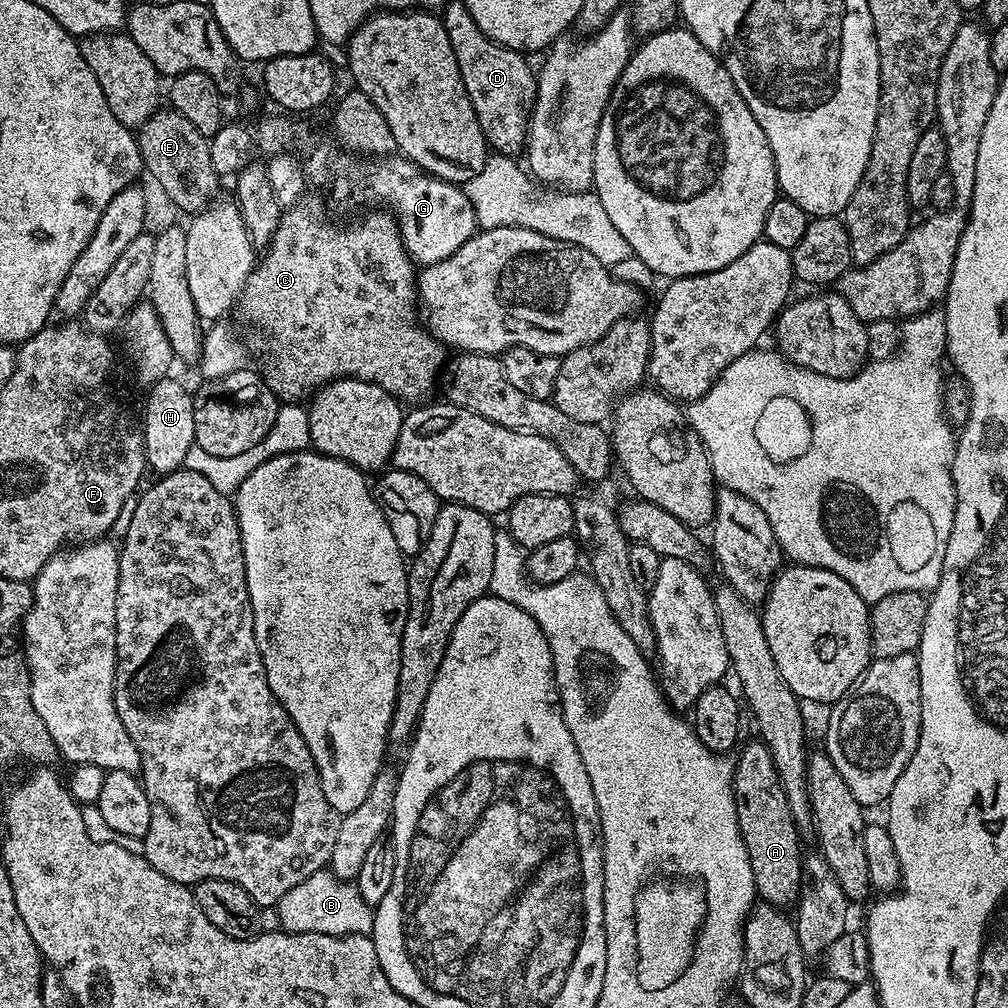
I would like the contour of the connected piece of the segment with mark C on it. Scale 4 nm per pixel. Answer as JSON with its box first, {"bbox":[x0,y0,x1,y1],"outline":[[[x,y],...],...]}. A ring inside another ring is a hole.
{"bbox":[238,198,446,402],"outline":[[[301,198],[281,215],[278,222],[278,230],[274,230],[274,238],[269,242],[266,251],[259,257],[258,263],[249,273],[244,283],[244,289],[240,291],[238,312],[244,315],[248,324],[256,327],[256,332],[261,336],[260,340],[260,368],[263,383],[268,389],[284,402],[300,402],[311,397],[313,393],[331,384],[333,380],[351,378],[365,380],[371,384],[382,386],[391,395],[401,402],[424,402],[429,399],[432,387],[437,387],[438,377],[446,364],[445,345],[436,339],[427,327],[422,326],[418,319],[418,268],[408,251],[404,249],[404,243],[400,237],[400,225],[396,223],[395,216],[384,210],[372,210],[369,216],[361,218],[357,224],[348,224],[345,228],[339,228],[331,224],[324,217],[320,204],[316,200]]]}

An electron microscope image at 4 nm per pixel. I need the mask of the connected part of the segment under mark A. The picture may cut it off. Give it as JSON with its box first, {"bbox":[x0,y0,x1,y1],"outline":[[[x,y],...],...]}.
{"bbox":[732,738,802,909],"outline":[[[753,738],[745,746],[744,753],[735,757],[732,789],[738,810],[738,830],[742,830],[742,842],[746,842],[746,854],[750,854],[750,870],[754,870],[757,897],[775,908],[787,909],[795,905],[800,894],[802,832],[792,821],[792,811],[786,802],[770,750],[759,739]]]}

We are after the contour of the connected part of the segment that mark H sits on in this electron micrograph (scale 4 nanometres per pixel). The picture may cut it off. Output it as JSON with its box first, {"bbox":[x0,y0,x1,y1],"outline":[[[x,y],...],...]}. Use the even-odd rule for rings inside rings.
{"bbox":[142,378,196,474],"outline":[[[165,378],[151,385],[147,389],[148,401],[144,404],[144,420],[142,416],[142,427],[144,430],[144,445],[146,446],[146,458],[148,459],[148,468],[156,471],[156,474],[167,474],[176,472],[184,467],[186,450],[190,450],[196,443],[194,434],[194,396],[190,391],[187,392],[178,381],[173,378]]]}

